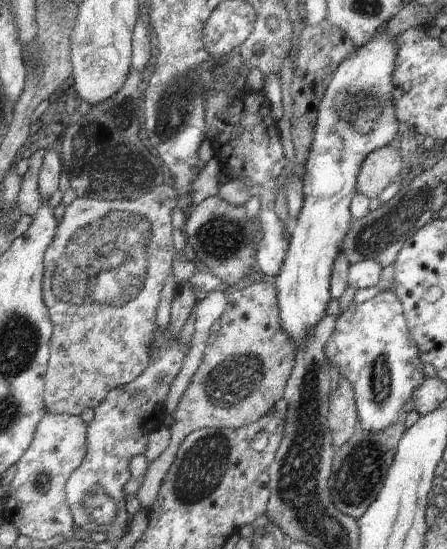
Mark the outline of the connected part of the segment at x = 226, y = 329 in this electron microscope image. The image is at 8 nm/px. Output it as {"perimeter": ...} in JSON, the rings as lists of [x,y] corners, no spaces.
{"perimeter":[[[265,279],[228,295],[226,310],[221,317],[220,330],[215,333],[214,342],[205,350],[204,366],[193,376],[173,415],[173,420],[170,421],[172,431],[170,446],[158,460],[151,461],[147,465],[147,471],[144,472],[143,483],[137,491],[137,497],[143,508],[148,509],[157,503],[163,479],[174,464],[181,444],[191,432],[203,428],[239,429],[251,425],[269,414],[275,403],[286,397],[286,385],[294,371],[297,351],[297,343],[290,338],[282,326],[275,280]]]}

